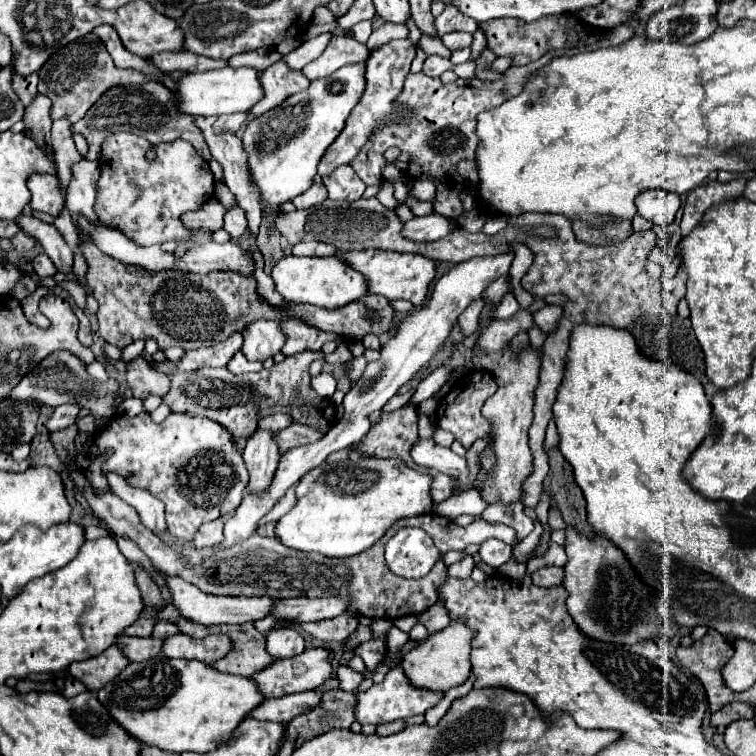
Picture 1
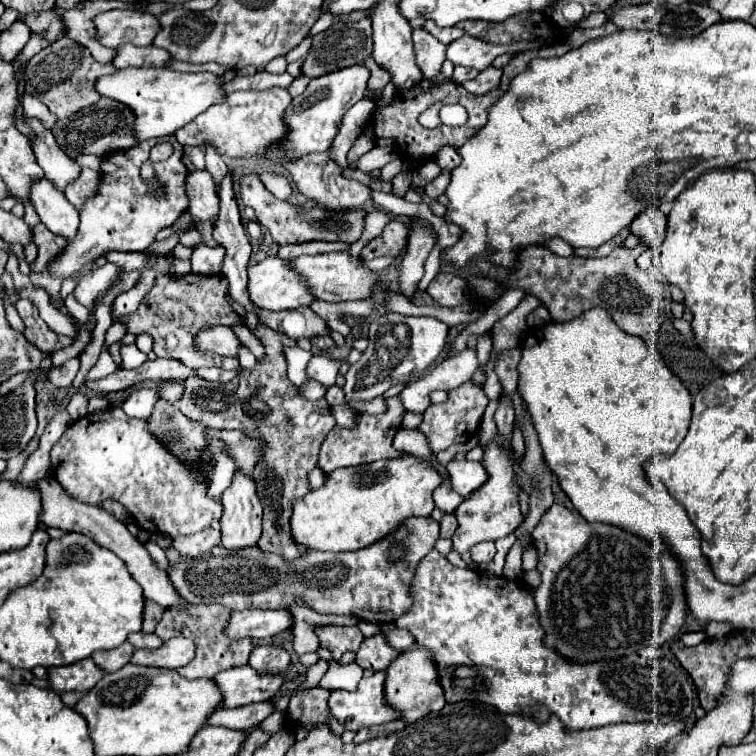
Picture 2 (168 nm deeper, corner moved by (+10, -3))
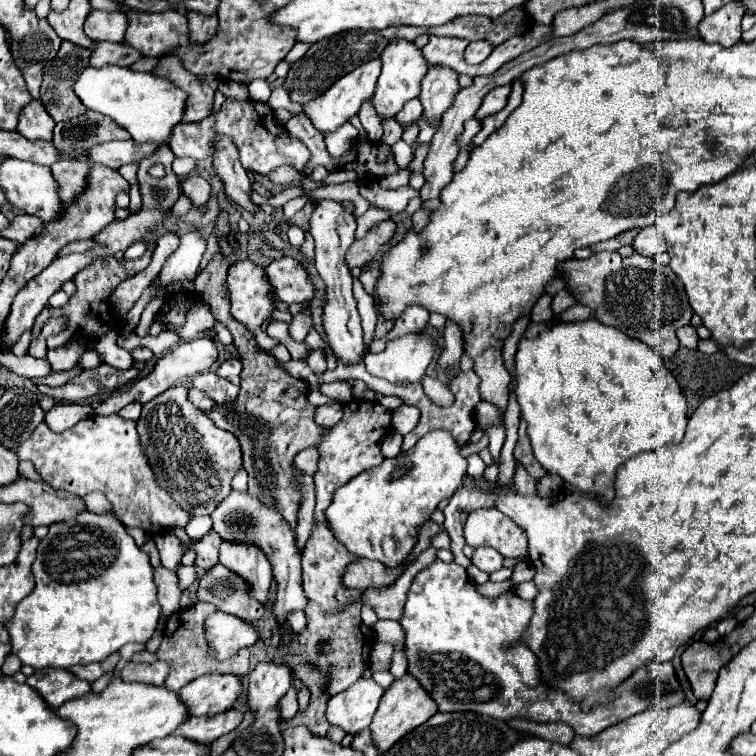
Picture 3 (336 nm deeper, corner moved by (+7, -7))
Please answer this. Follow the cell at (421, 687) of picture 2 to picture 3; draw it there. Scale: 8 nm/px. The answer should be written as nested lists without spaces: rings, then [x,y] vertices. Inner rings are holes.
[[[405,674],[403,678],[395,680],[383,694],[377,714],[373,718],[371,724],[371,734],[373,734],[373,742],[379,746],[381,752],[389,750],[397,740],[401,740],[407,732],[415,730],[417,726],[425,724],[433,714],[437,712],[435,700],[427,694],[427,690],[419,684],[419,680],[413,674]]]

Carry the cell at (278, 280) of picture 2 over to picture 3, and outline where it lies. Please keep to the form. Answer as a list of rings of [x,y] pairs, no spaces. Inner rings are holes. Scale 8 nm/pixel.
[[[237,260],[235,264],[231,264],[229,274],[227,274],[227,288],[229,288],[229,296],[231,296],[231,314],[247,324],[247,328],[251,328],[251,332],[255,332],[255,338],[261,348],[265,350],[273,350],[277,345],[281,344],[278,340],[268,337],[267,333],[261,330],[261,325],[273,312],[275,308],[275,290],[267,278],[267,270],[265,266],[253,264],[249,260]]]

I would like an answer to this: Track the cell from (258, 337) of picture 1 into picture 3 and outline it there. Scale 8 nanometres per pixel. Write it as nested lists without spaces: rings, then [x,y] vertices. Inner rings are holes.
[[[201,336],[201,338],[195,338],[195,340],[189,340],[189,342],[181,342],[179,346],[175,346],[169,354],[165,354],[163,358],[157,360],[153,372],[149,376],[143,376],[139,380],[135,380],[127,390],[119,390],[119,392],[113,392],[111,398],[107,402],[101,402],[97,408],[94,409],[95,415],[108,416],[113,412],[119,412],[123,406],[131,404],[131,402],[141,402],[141,404],[147,404],[149,400],[153,400],[155,396],[163,394],[169,386],[173,386],[177,380],[185,378],[185,376],[197,376],[201,372],[207,372],[213,368],[213,364],[217,362],[217,356],[219,356],[219,348],[217,348],[217,342],[213,338],[207,338],[207,336]]]

